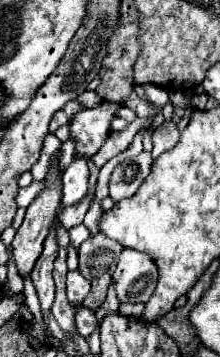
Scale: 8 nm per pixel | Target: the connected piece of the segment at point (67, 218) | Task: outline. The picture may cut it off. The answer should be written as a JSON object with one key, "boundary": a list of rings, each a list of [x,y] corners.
{"boundary":[[[91,191],[83,201],[79,201],[77,205],[67,207],[65,211],[61,211],[61,215],[59,215],[61,225],[63,225],[67,231],[69,231],[71,227],[75,227],[75,225],[81,225],[81,223],[83,223],[83,217],[85,217],[89,205],[91,205],[91,201],[93,201],[93,191]]]}

